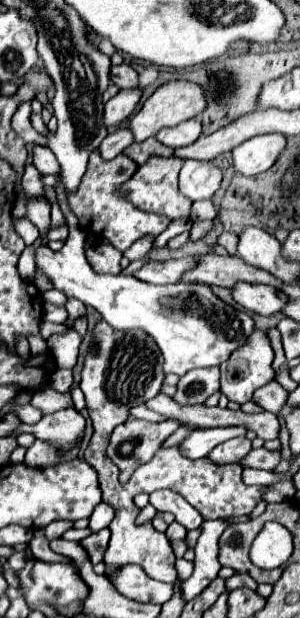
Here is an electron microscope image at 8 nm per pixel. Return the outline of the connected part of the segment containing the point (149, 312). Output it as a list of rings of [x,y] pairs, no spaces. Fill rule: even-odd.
[[[52,175],[42,176],[45,185],[56,193],[59,206],[69,228],[68,241],[60,251],[50,251],[50,247],[38,247],[36,265],[44,271],[56,289],[94,307],[102,319],[120,331],[142,329],[160,347],[164,355],[164,371],[184,375],[196,367],[216,367],[224,363],[232,351],[240,349],[254,331],[254,321],[246,311],[234,309],[222,303],[208,285],[202,283],[172,283],[172,285],[152,285],[138,283],[130,275],[102,275],[92,271],[84,255],[84,231],[80,229],[77,217],[72,214],[65,193],[59,188]]]

